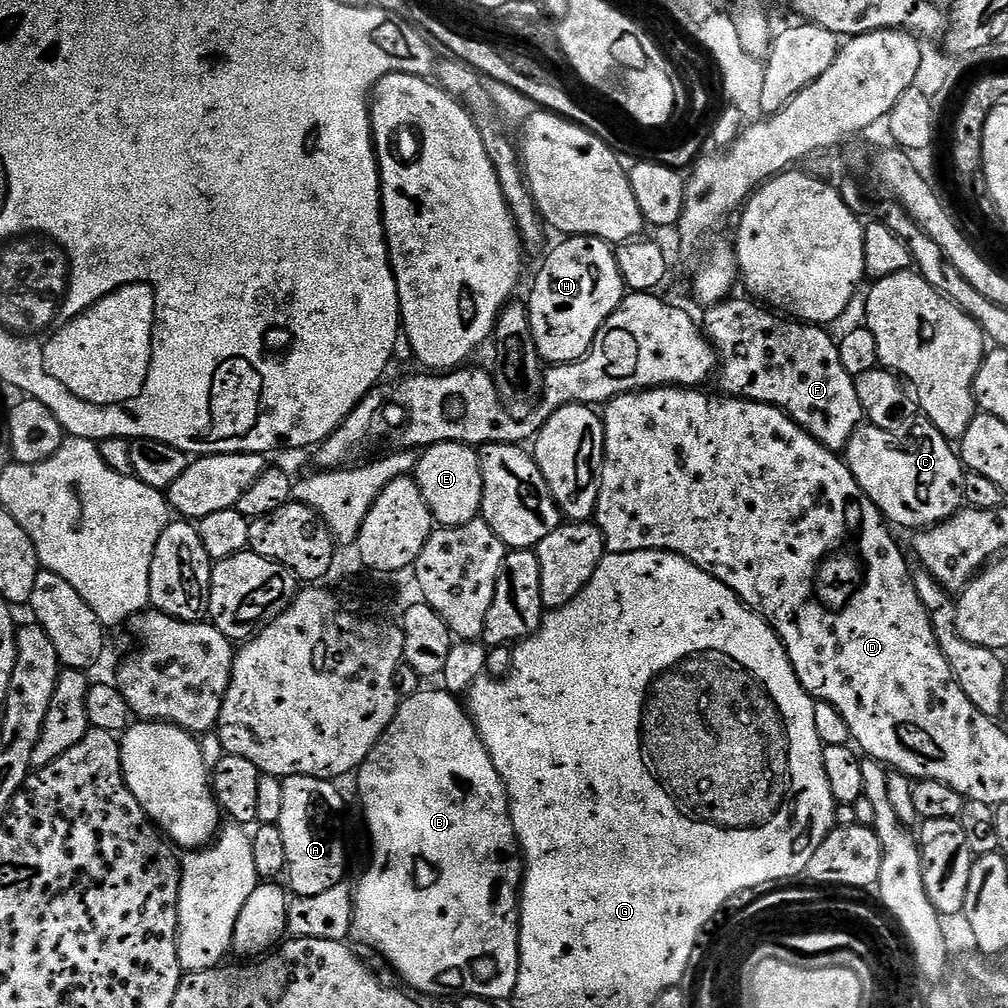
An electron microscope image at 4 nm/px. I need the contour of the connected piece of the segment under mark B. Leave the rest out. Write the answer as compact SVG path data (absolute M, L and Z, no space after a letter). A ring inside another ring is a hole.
M447 690L439 691L416 692L405 704L403 701L397 707L390 726L381 734L379 742L360 765L355 777L360 787L360 808L364 811L364 824L368 827L372 857L360 880L360 888L358 884L354 892L352 927L355 939L377 948L392 963L393 970L409 984L407 987L413 993L425 992L428 996L436 996L440 988L445 988L448 992L460 992L464 996L481 996L483 1000L508 1002L518 982L520 965L520 899L524 883L524 861L508 809L508 792L504 789L498 770L494 770L494 762L478 734L476 723L472 721L467 707L455 695Z

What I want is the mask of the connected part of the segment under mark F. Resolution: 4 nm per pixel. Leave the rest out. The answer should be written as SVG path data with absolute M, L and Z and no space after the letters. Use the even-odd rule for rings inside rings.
M727 298L719 304L709 307L702 316L702 328L709 340L712 342L713 348L718 353L718 380L720 376L721 393L727 394L732 398L743 398L753 400L759 404L772 404L775 408L780 408L785 412L792 421L795 422L802 430L806 430L823 448L829 448L831 452L837 454L843 453L851 442L856 429L861 427L864 420L864 411L858 402L858 390L856 389L856 381L853 376L846 370L846 366L842 366L842 358L840 357L840 345L835 339L831 340L827 336L823 327L815 324L806 324L797 322L792 318L785 318L783 315L777 314L775 311L769 310L767 307L761 306L755 299L743 298L744 300L734 300L735 298Z

